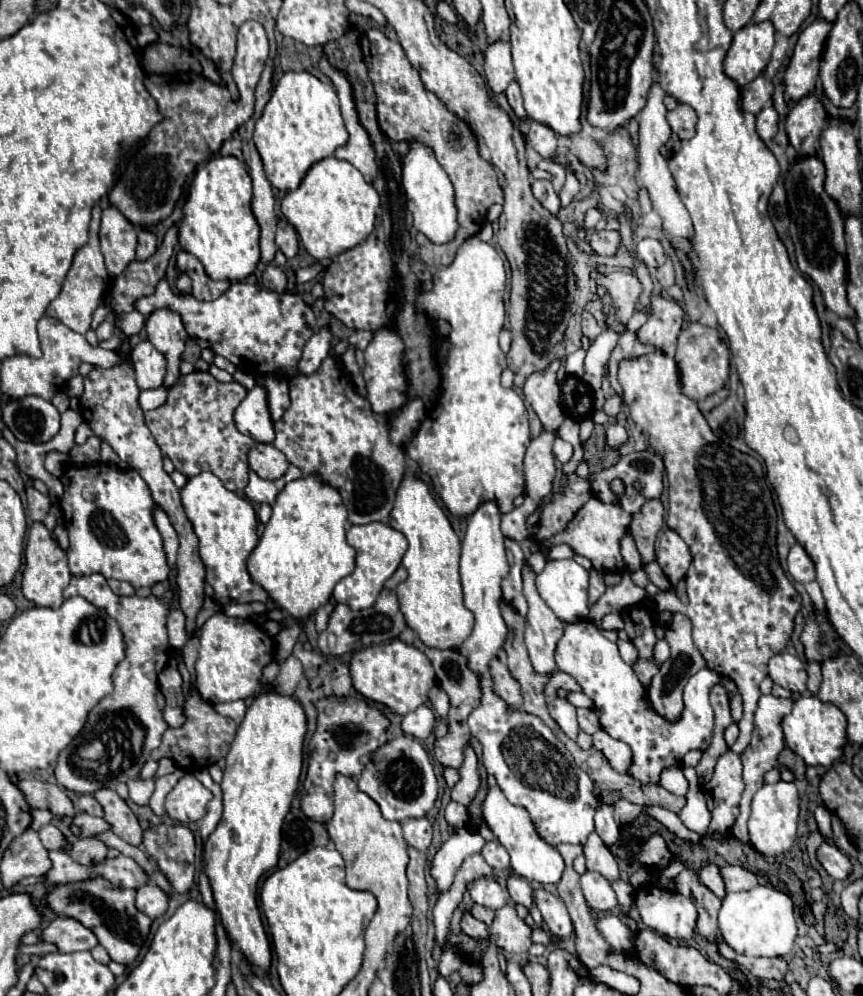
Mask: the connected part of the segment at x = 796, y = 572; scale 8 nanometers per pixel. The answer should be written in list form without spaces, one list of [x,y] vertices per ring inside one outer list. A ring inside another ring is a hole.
[[[793,544],[789,550],[787,568],[789,568],[789,574],[801,584],[815,580],[815,566],[813,566],[811,558],[807,556],[807,552],[803,550],[803,546],[799,546],[799,544]]]

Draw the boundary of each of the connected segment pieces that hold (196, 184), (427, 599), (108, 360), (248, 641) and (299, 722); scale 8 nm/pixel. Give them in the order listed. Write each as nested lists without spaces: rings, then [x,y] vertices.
[[[217,156],[201,166],[191,182],[179,222],[179,244],[197,256],[211,280],[243,280],[255,272],[259,254],[259,224],[251,212],[251,178],[235,156]]]
[[[405,472],[401,486],[397,488],[393,510],[389,514],[389,526],[399,530],[409,542],[409,548],[401,562],[403,568],[407,570],[407,580],[397,586],[397,598],[399,598],[401,612],[407,620],[407,626],[419,634],[419,638],[425,646],[435,646],[441,650],[457,650],[465,642],[465,638],[473,632],[473,626],[475,626],[473,612],[467,610],[463,604],[463,590],[461,590],[461,580],[459,580],[461,540],[459,540],[457,532],[453,530],[449,516],[437,504],[437,500],[429,492],[429,486],[421,478]]]
[[[43,316],[37,324],[39,328],[39,340],[41,340],[41,358],[31,356],[11,356],[1,362],[1,390],[11,398],[23,398],[23,396],[41,396],[45,400],[51,400],[57,390],[63,388],[63,384],[77,372],[79,364],[89,362],[95,366],[115,366],[115,362],[121,362],[119,356],[111,350],[103,350],[99,346],[91,346],[85,336],[73,332],[65,324],[61,324],[55,318]]]
[[[223,612],[213,614],[203,624],[199,638],[201,646],[195,662],[199,694],[213,704],[253,698],[261,688],[261,670],[273,660],[273,638],[257,628],[253,622],[245,618],[229,618]]]
[[[259,692],[245,714],[245,720],[239,724],[235,740],[231,744],[229,754],[225,756],[227,768],[223,772],[221,790],[223,790],[223,816],[217,828],[205,842],[205,874],[209,876],[215,908],[221,916],[221,924],[227,930],[227,936],[235,948],[239,948],[241,956],[263,976],[269,976],[271,966],[271,946],[261,922],[261,914],[257,908],[257,882],[263,872],[277,866],[279,844],[282,841],[282,826],[285,814],[291,808],[291,800],[295,796],[301,766],[303,766],[303,738],[307,732],[305,712],[299,702],[291,696],[279,696],[275,692]]]

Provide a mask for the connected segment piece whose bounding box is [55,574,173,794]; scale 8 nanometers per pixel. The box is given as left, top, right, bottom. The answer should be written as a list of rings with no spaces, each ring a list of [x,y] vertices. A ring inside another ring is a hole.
[[[103,574],[73,576],[65,588],[65,598],[83,596],[93,606],[105,610],[121,628],[125,640],[125,658],[117,664],[113,672],[113,692],[105,696],[91,712],[89,720],[77,738],[59,754],[55,766],[55,778],[67,790],[81,794],[91,794],[99,788],[115,788],[117,782],[127,782],[135,778],[149,754],[159,748],[161,736],[167,730],[161,710],[157,708],[155,694],[159,692],[157,676],[167,666],[169,642],[167,642],[167,616],[173,602],[173,590],[169,588],[161,598],[123,598],[117,596]]]

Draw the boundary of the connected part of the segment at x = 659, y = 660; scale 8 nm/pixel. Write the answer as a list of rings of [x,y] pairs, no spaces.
[[[657,640],[655,648],[653,648],[653,662],[657,666],[661,666],[667,658],[669,658],[669,646],[667,646],[667,642],[665,640]]]

